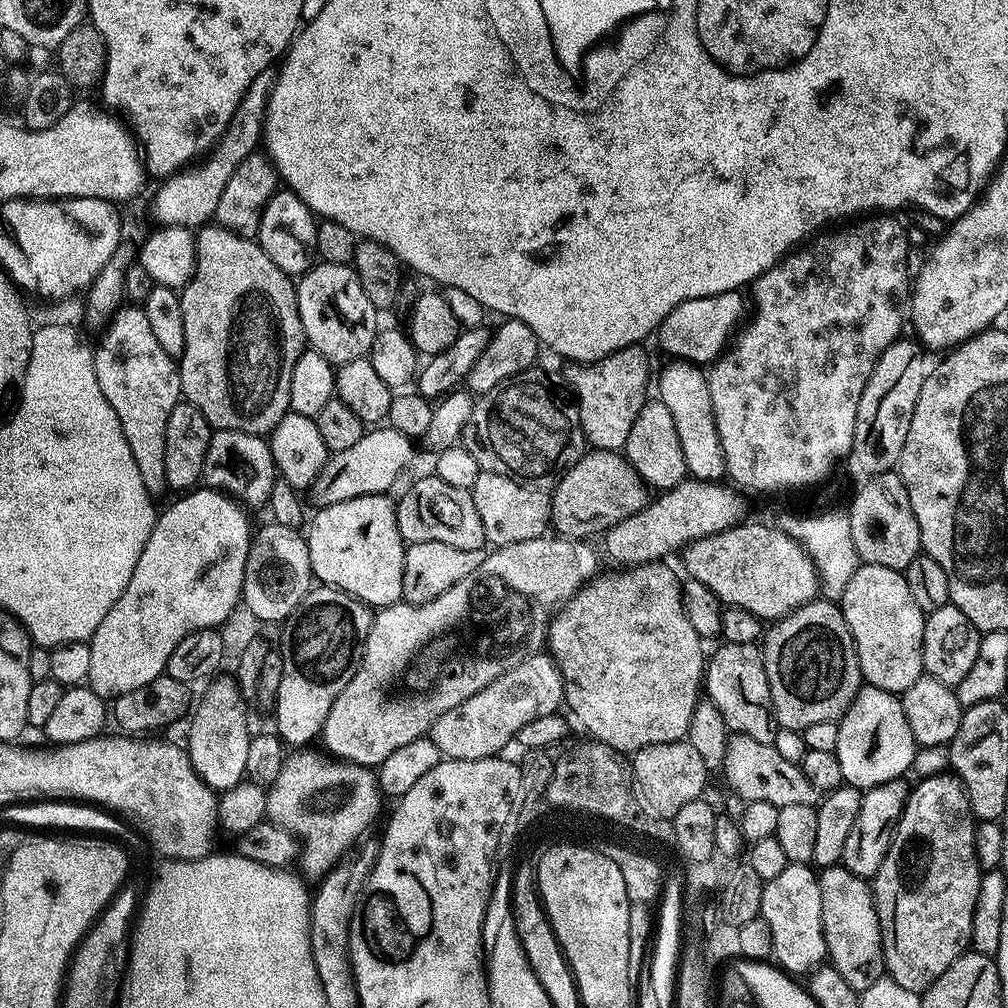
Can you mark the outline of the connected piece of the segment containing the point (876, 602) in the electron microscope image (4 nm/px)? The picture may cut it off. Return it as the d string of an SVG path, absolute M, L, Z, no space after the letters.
M861 563L854 578L846 582L846 590L838 603L846 618L846 626L850 630L852 640L856 644L861 677L871 687L903 694L910 686L914 686L914 682L918 682L920 676L925 675L922 638L926 613L920 609L918 602L914 602L914 594L910 594L910 586L906 586L903 572L895 572L886 566Z

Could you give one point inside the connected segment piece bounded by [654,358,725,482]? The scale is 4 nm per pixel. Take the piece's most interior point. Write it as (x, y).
(684, 390)

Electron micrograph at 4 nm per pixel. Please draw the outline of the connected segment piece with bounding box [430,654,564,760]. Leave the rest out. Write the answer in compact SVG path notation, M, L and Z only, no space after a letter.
M532 654L515 668L503 672L478 694L466 698L454 710L446 710L432 724L430 735L438 746L441 757L450 760L485 760L487 756L499 757L508 743L519 737L522 726L535 716L545 716L564 704L564 679L556 669L551 655Z

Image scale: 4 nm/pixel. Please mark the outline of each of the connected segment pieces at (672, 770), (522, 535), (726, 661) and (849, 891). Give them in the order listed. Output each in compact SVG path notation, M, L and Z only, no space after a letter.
M686 739L640 748L632 757L633 786L639 804L657 819L671 821L672 817L686 806L686 802L701 799L705 795L704 783L708 780L710 769L702 757Z
M481 470L478 474L478 482L474 482L470 491L474 498L474 506L478 506L478 518L482 518L484 539L489 545L501 544L501 546L507 546L527 540L539 540L547 533L544 531L548 528L548 519L553 519L554 516L549 493L547 491L545 493L539 492L538 489L531 488L528 484L531 483L521 482L517 477L503 476L497 472Z
M721 643L716 653L709 655L706 660L706 696L712 700L714 706L721 711L722 718L729 733L737 736L749 736L763 744L773 743L774 717L772 714L772 699L770 686L764 669L764 654L756 644Z
M843 866L825 868L819 873L819 877L822 894L822 930L828 947L827 959L832 968L838 970L838 974L842 974L846 982L850 982L853 990L862 993L870 986L874 986L874 982L878 982L886 972L880 919L876 913L876 899L872 897L872 885L865 877L854 874Z

